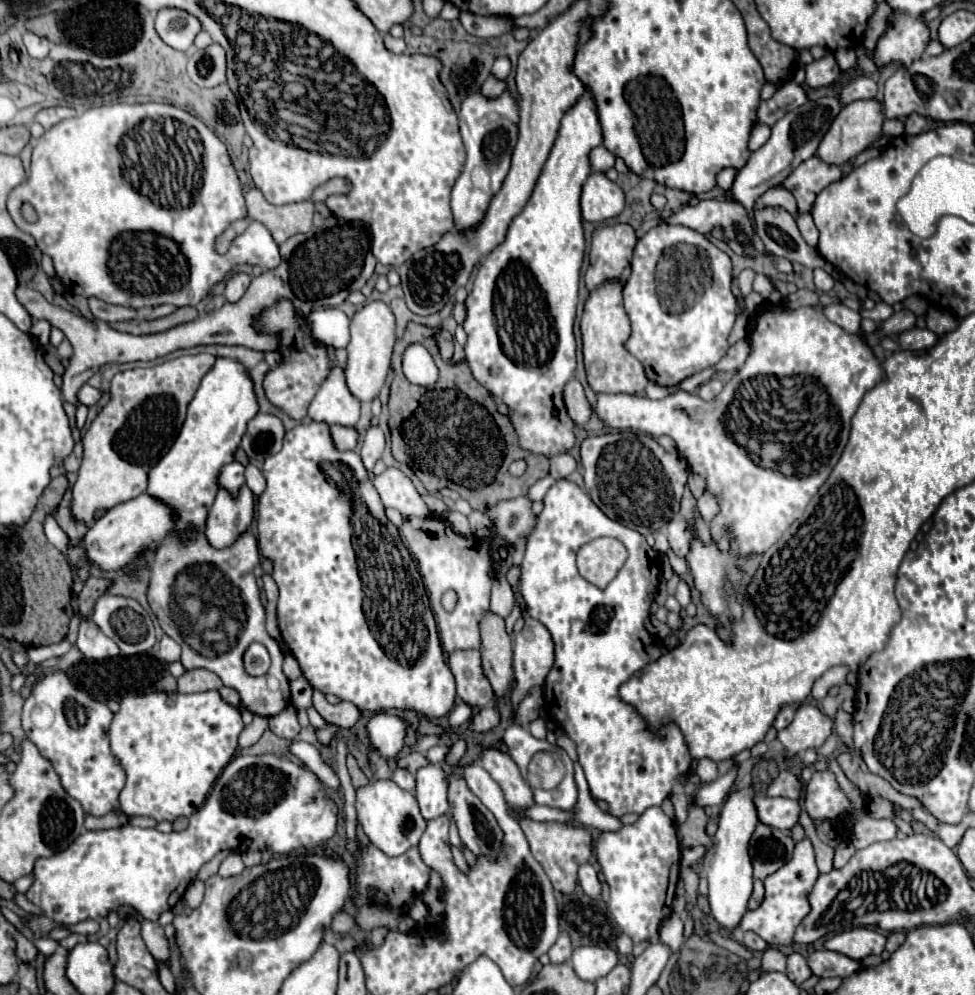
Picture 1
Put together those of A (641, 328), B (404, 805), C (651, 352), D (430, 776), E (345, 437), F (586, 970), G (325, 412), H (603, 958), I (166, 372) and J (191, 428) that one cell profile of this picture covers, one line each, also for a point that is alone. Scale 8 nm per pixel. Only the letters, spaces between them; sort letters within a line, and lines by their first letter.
A C
B
D
E
F H
G
I
J

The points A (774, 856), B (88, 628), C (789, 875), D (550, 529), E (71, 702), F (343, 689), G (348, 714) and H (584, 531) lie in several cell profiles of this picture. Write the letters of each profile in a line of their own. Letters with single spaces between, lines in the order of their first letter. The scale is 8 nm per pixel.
A
B
C
D H
E
F
G

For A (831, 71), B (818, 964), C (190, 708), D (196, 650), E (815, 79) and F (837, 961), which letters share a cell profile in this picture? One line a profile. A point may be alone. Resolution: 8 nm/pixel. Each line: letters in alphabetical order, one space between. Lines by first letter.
A E
B F
C
D

